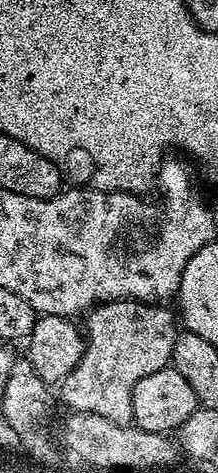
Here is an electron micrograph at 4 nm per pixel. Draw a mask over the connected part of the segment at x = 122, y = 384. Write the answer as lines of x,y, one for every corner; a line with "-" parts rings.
122,298
119,302
102,302
101,305
94,307
94,309
86,315
86,318
88,318
87,326
85,325
85,345
83,347
83,355
77,364
77,368
73,368
73,372
69,372
69,376
64,378
61,383
61,389
63,389
63,402
68,406
66,408
68,411
105,416
105,420
113,420
122,426
126,426
131,422
131,417
133,416
133,388
137,388
137,382
141,380
143,376
149,372
157,372
161,368
165,368
171,360
171,353
173,352
173,344
175,343
175,335
177,333
177,318
174,313
171,315
167,309
168,307
163,304
137,302
130,298

